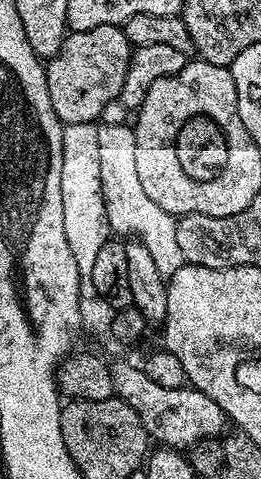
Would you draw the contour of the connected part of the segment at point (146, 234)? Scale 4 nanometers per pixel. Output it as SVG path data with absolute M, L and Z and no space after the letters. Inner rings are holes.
M103 124L97 127L97 146L101 155L101 190L105 198L107 221L111 223L112 233L123 238L140 240L153 257L157 270L161 270L164 278L174 278L177 270L185 263L175 237L176 217L170 212L161 210L149 194L141 186L137 178L137 146L135 145L135 129L127 124Z

